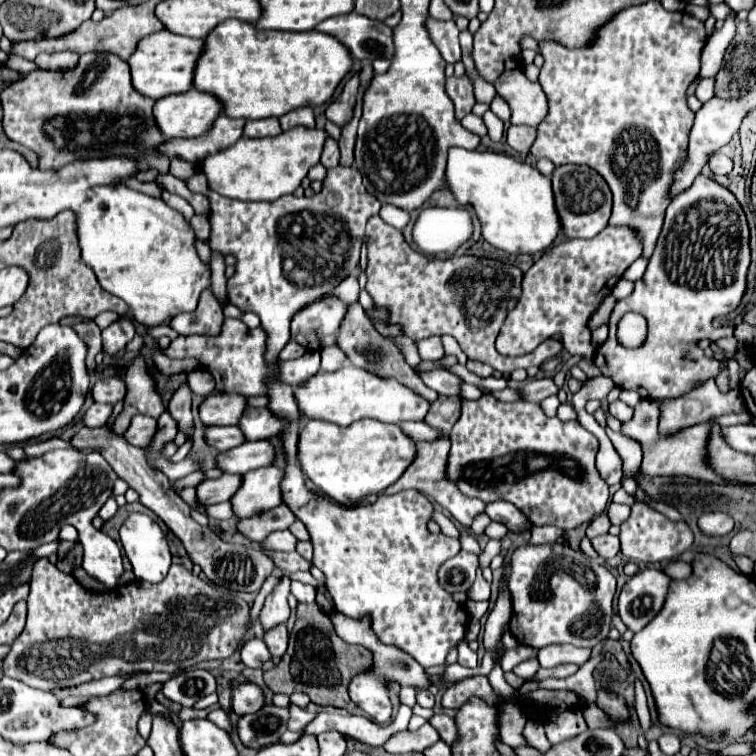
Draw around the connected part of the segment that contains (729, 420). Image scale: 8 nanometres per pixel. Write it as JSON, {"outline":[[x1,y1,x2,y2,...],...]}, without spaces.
{"outline":[[727,414,715,419,715,423,722,426,729,426,729,424,751,424,747,414]]}

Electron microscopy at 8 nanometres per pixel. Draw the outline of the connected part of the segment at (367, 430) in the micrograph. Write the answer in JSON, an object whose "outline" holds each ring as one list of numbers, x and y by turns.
{"outline":[[373,418,357,420,345,428,325,420,309,420,299,434,301,470,317,488,343,506,353,506,361,498,395,484,415,460,415,454,415,442,399,426]]}

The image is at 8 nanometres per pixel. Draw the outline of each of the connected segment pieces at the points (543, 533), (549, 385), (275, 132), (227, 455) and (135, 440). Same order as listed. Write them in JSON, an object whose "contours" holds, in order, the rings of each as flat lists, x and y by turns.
{"contours":[[[535,526,531,530,531,544,543,544,543,542,557,542,561,538,563,530,553,526]],[[551,376,535,378,535,380,527,382,527,384,523,384,523,388,521,388,523,400,527,400,527,402,537,402,537,404,539,404,543,398,553,396,553,394,557,394,557,392,559,392,559,388,555,386,555,382,553,382]],[[263,118,263,120,247,120,243,128,243,136,247,138,265,138,265,136,279,136,283,130,277,118]],[[269,440,245,442,229,452,221,452,219,468,231,474,245,474,257,468,271,466,275,462,275,448]],[[139,414,131,420,129,430,125,432,125,440,133,446,147,446,147,444,151,444,155,432,157,432,157,420,151,416]]]}

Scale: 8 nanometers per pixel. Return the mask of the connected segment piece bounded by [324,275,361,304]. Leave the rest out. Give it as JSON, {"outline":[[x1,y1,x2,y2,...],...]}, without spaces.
{"outline":[[349,275,343,280,343,282,338,284,331,293,325,294,324,298,330,295,336,295,347,304,358,302,359,292,361,289,357,281,356,276]]}

